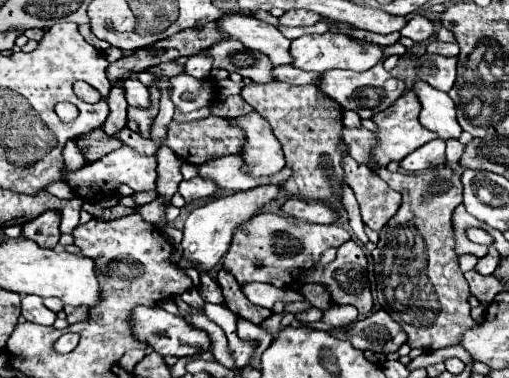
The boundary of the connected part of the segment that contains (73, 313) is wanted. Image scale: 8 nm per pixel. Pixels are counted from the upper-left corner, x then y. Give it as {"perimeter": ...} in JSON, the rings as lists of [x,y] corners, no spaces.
{"perimeter":[[[67,305],[63,308],[66,313],[66,320],[69,324],[76,323],[76,321],[84,320],[88,317],[87,311],[84,307],[74,308]]]}

